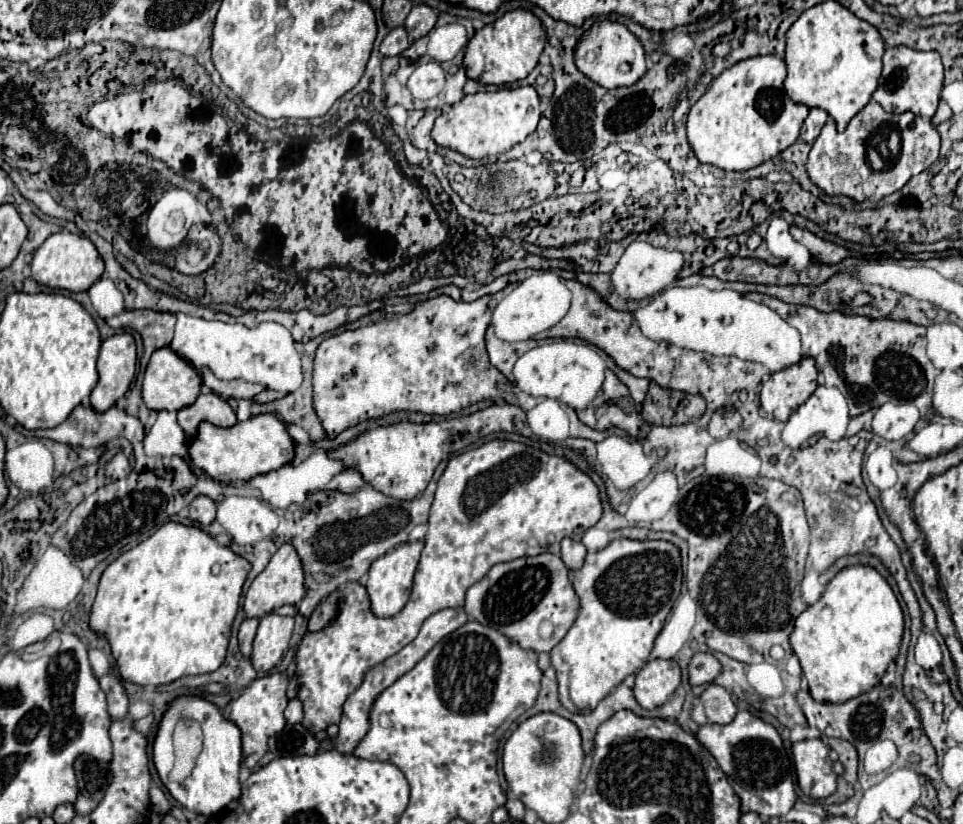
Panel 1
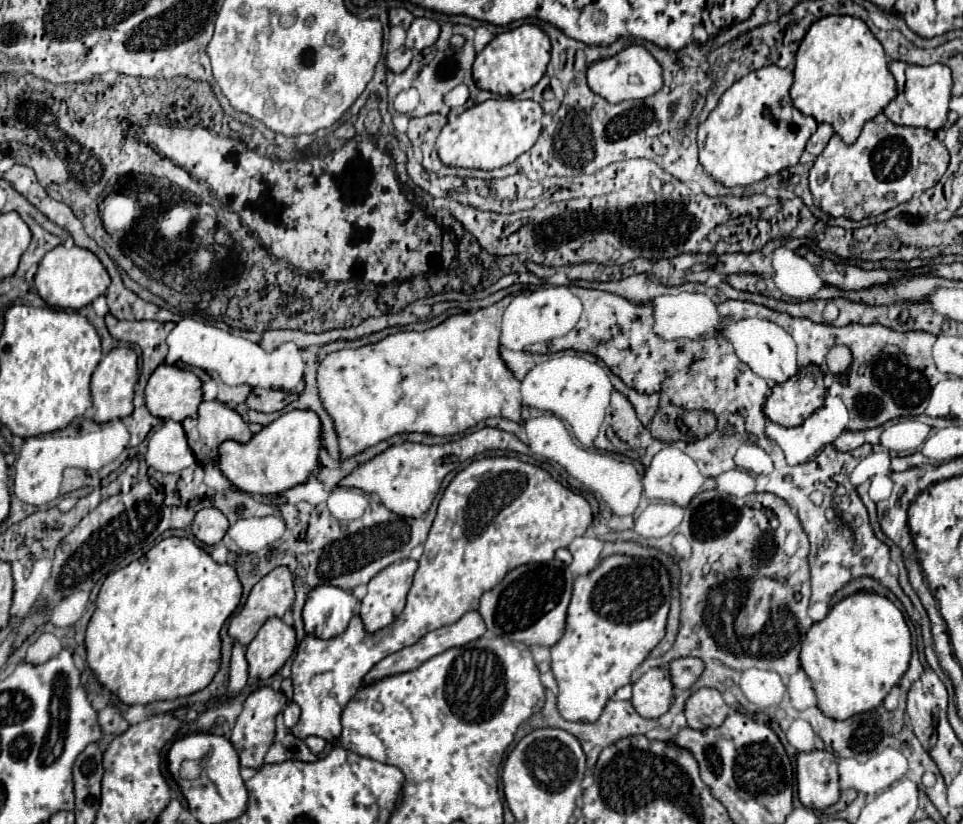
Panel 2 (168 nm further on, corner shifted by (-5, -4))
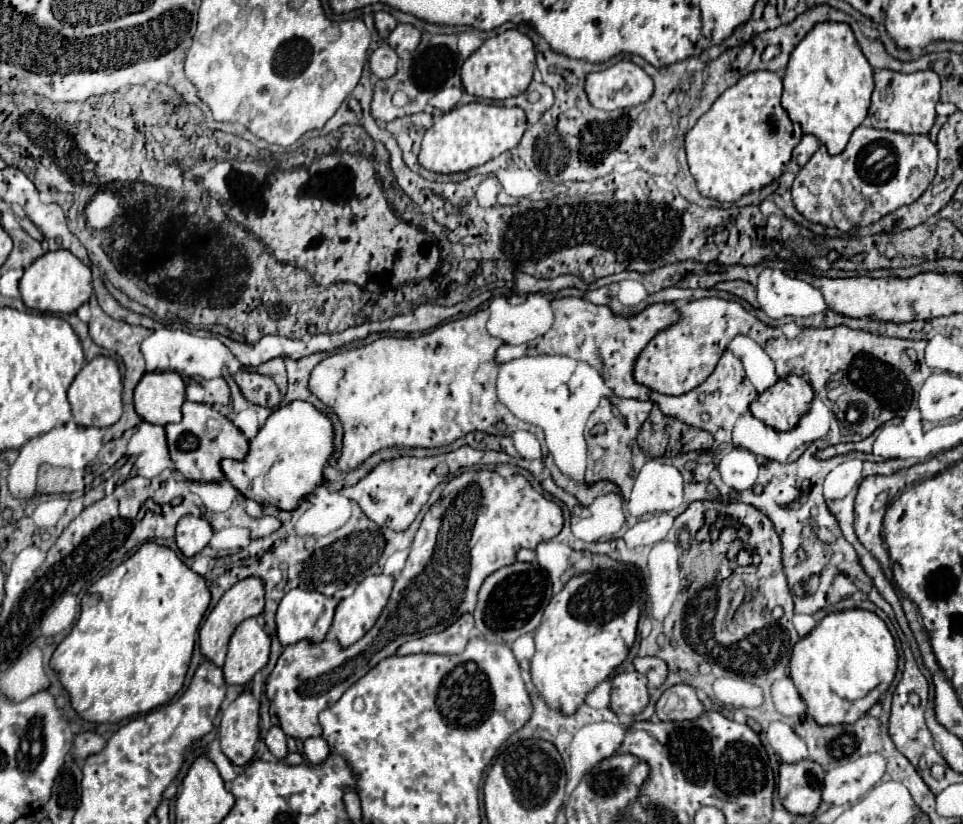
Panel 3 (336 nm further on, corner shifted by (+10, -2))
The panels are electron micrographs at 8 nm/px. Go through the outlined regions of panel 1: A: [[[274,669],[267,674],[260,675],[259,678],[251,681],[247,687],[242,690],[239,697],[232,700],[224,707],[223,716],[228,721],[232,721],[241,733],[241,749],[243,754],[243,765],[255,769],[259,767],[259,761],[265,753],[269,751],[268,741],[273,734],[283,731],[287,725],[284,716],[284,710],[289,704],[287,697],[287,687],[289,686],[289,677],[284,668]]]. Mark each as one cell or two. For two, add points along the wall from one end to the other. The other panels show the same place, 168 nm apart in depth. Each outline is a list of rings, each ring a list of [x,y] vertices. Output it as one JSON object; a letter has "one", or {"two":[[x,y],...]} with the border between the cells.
{"A":"one"}

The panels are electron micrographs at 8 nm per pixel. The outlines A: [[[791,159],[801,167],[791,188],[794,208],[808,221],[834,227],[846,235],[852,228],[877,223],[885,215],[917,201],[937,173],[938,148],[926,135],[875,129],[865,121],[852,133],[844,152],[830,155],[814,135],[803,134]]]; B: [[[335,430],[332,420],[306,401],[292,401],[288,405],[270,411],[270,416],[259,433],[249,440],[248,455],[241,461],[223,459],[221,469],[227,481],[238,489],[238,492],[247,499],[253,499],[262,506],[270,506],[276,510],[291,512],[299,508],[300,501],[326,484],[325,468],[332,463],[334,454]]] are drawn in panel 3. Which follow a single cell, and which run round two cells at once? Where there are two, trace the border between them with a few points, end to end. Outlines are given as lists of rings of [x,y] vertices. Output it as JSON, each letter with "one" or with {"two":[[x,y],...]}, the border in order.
{"A":{"two":[[821,146],[811,157],[803,167]]},"B":"one"}

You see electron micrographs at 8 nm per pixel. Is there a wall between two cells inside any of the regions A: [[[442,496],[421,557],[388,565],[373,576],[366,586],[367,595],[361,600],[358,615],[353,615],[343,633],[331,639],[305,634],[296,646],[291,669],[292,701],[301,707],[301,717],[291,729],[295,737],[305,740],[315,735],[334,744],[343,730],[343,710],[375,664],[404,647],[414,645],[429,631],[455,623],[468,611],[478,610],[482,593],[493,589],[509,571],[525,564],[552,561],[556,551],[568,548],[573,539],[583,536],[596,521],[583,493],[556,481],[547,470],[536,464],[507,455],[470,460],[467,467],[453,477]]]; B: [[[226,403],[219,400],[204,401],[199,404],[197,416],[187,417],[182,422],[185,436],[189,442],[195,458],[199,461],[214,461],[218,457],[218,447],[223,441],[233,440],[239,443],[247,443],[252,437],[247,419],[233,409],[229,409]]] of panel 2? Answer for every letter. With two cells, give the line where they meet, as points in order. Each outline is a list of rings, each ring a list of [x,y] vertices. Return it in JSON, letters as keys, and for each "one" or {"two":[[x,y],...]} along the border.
{"A":{"two":[[418,560],[405,597],[405,605],[389,624],[370,632],[364,627],[358,615]]},"B":"one"}

